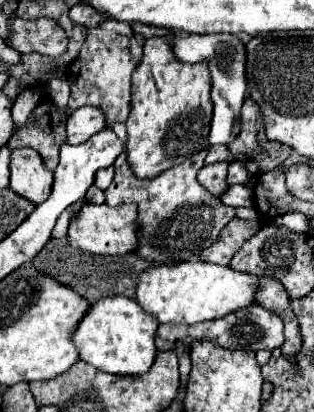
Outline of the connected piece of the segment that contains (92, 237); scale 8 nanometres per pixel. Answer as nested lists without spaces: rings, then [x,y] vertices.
[[[87,203],[79,211],[79,215],[71,221],[67,241],[73,243],[73,247],[77,247],[77,249],[91,251],[91,253],[97,253],[97,255],[125,255],[125,253],[135,251],[135,247],[139,243],[137,205],[131,203],[131,205],[109,207],[107,203],[103,203],[103,205]]]

